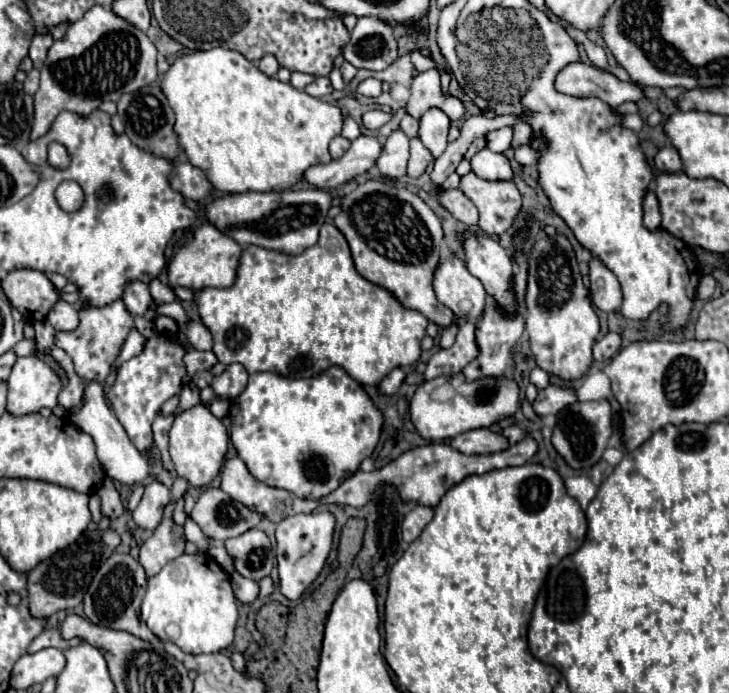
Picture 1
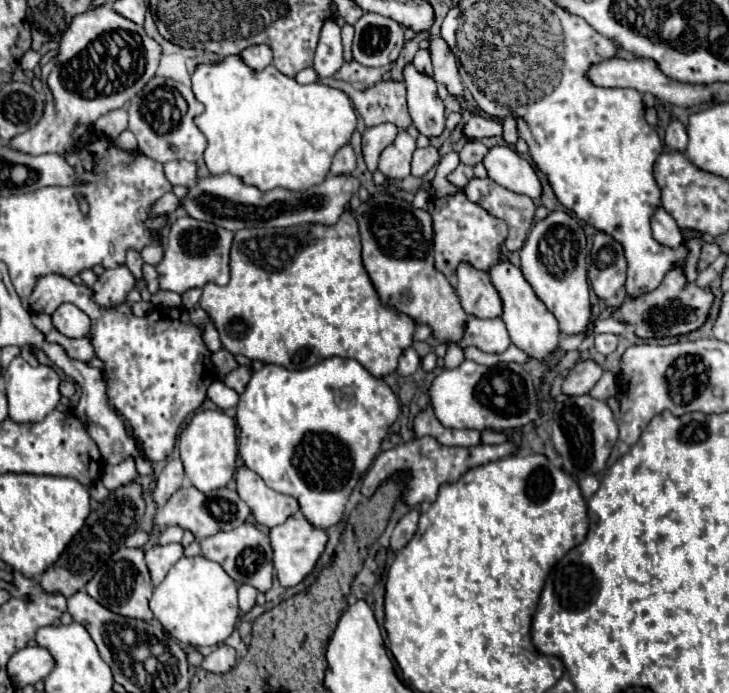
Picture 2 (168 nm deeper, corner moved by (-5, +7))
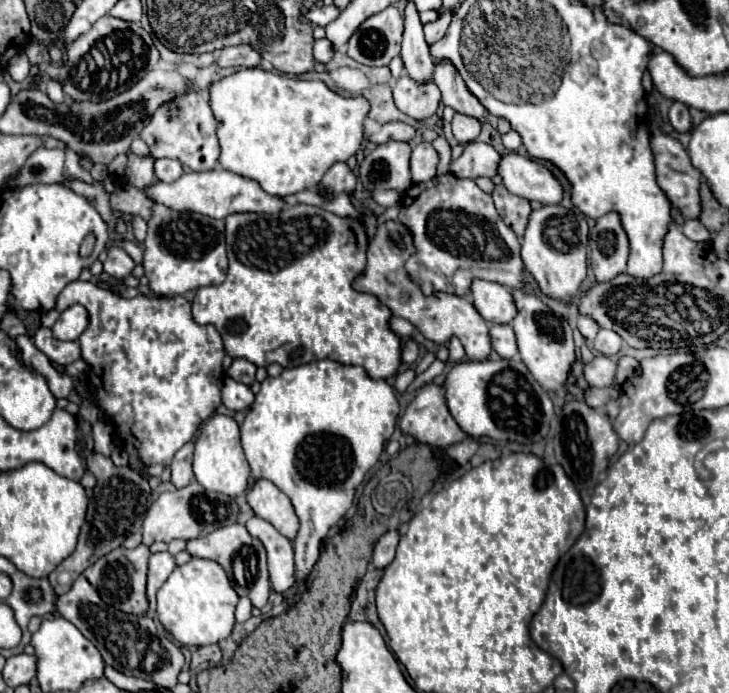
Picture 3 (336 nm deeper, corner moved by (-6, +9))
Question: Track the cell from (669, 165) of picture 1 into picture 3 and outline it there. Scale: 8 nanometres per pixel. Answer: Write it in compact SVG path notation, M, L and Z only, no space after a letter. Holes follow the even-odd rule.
M674 102L672 108L670 108L670 112L668 112L668 118L670 118L670 124L672 124L672 128L676 132L688 132L692 128L692 120L690 120L686 104Z

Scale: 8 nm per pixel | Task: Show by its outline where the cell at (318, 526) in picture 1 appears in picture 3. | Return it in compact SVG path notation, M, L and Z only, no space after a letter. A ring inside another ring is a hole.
M254 516L246 522L250 534L262 540L268 552L268 572L270 582L276 592L286 592L296 582L296 566L294 566L294 546L292 540L282 536L270 522Z

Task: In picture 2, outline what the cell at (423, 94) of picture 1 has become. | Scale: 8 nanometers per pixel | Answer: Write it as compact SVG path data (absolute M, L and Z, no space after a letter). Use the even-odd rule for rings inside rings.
M419 50L419 52L415 54L413 62L415 62L417 68L421 68L421 72L429 72L429 76L431 76L433 66L431 66L431 58L429 58L429 50Z

